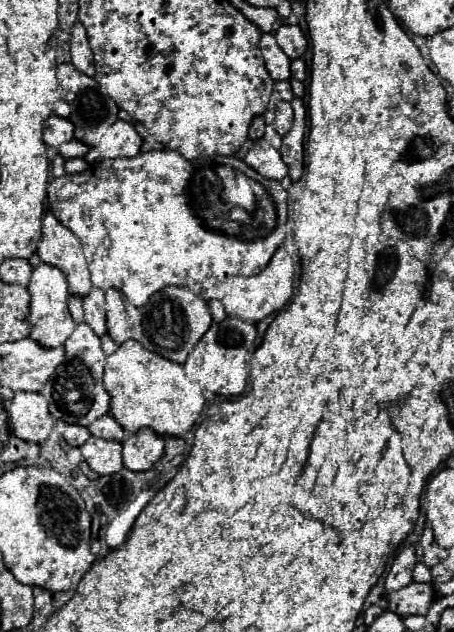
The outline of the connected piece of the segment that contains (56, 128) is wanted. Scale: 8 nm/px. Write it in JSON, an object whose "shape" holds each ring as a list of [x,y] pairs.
{"shape":[[[52,115],[48,121],[46,121],[46,129],[44,129],[44,141],[48,147],[52,149],[58,149],[62,143],[68,143],[72,141],[74,135],[72,135],[72,125],[66,121],[66,119],[60,119],[56,115]]]}

